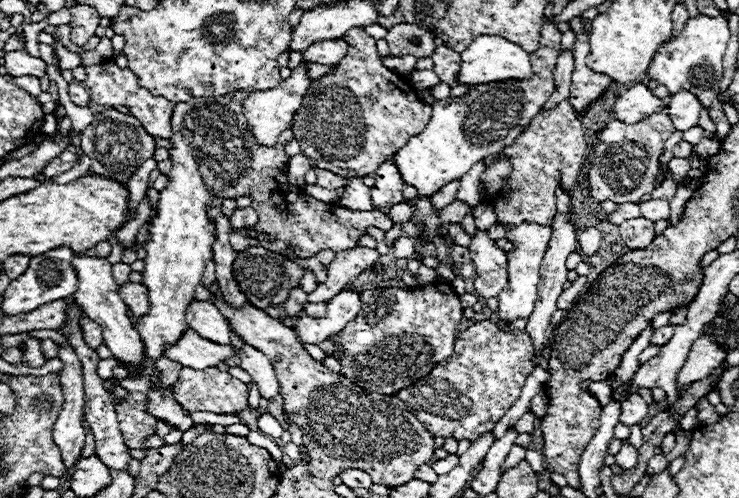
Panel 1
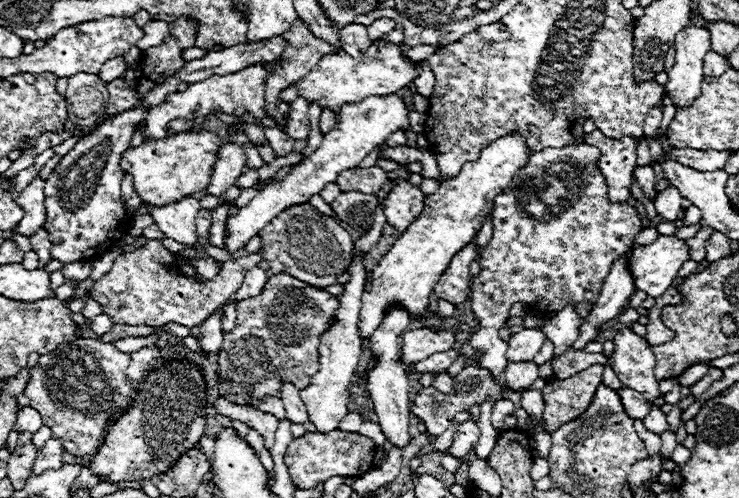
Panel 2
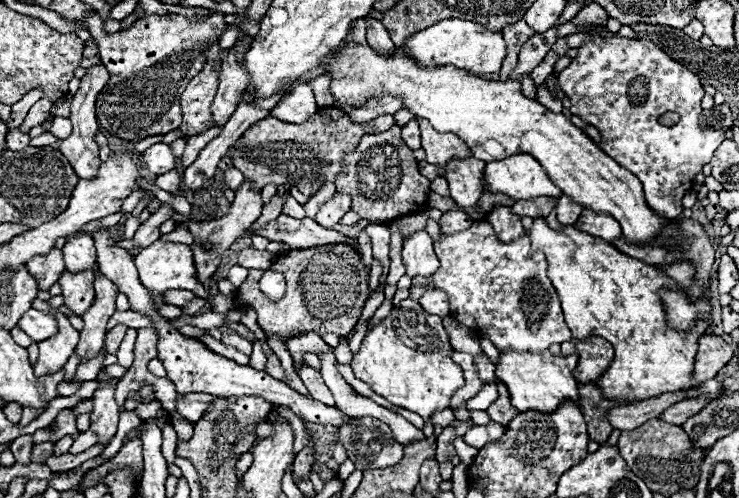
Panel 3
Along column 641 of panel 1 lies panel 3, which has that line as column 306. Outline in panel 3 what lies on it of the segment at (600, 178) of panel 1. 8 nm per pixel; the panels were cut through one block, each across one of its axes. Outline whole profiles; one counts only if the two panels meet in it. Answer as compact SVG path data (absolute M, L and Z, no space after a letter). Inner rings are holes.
M320 108L310 120L304 124L288 124L288 122L270 122L272 116L256 122L250 130L238 138L236 144L230 146L228 154L232 158L234 168L238 168L250 182L254 190L262 190L268 184L274 186L296 186L304 196L314 196L324 182L336 182L338 174L344 170L344 156L354 152L360 144L362 136L366 136L366 128L372 126L374 134L386 132L394 126L394 116L384 114L370 122L354 124L350 114L338 108Z

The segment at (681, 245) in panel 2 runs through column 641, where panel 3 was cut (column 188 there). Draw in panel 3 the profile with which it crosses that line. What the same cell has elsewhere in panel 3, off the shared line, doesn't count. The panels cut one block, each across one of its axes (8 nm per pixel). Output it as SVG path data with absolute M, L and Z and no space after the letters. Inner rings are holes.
M156 240L154 244L150 244L148 248L144 248L138 256L134 256L134 264L138 268L138 276L140 282L154 294L164 294L166 290L192 290L197 297L206 299L211 302L212 310L216 313L225 313L229 310L229 306L233 304L233 299L221 293L220 296L211 296L204 286L198 282L196 278L196 268L194 268L194 258L192 258L192 250L186 244L176 244L176 242L160 242Z

